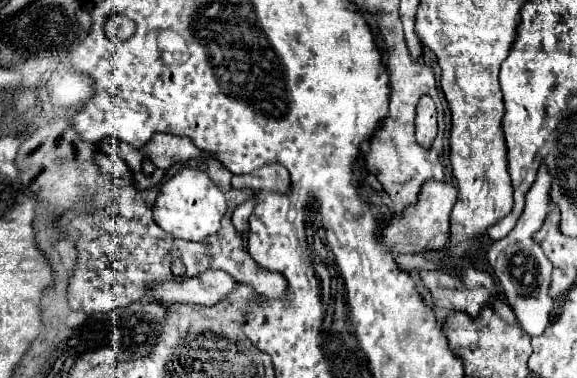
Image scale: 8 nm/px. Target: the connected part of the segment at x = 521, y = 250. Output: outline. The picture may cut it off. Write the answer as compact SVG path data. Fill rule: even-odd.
M543 166L539 170L539 176L537 176L535 184L529 188L529 192L525 196L525 210L523 210L517 226L505 238L493 242L487 248L487 262L491 264L491 268L495 272L495 278L501 286L501 294L505 296L505 300L511 306L517 322L521 324L521 328L529 336L539 336L547 328L547 324L551 320L551 312L553 312L553 298L549 296L549 270L551 270L551 266L547 264L547 256L543 254L541 246L533 240L533 234L541 228L541 224L545 220L545 214L551 206L549 186L551 186L551 176L549 176L547 168ZM527 270L537 272L537 280L529 288L525 288L523 282L521 282L521 276Z

